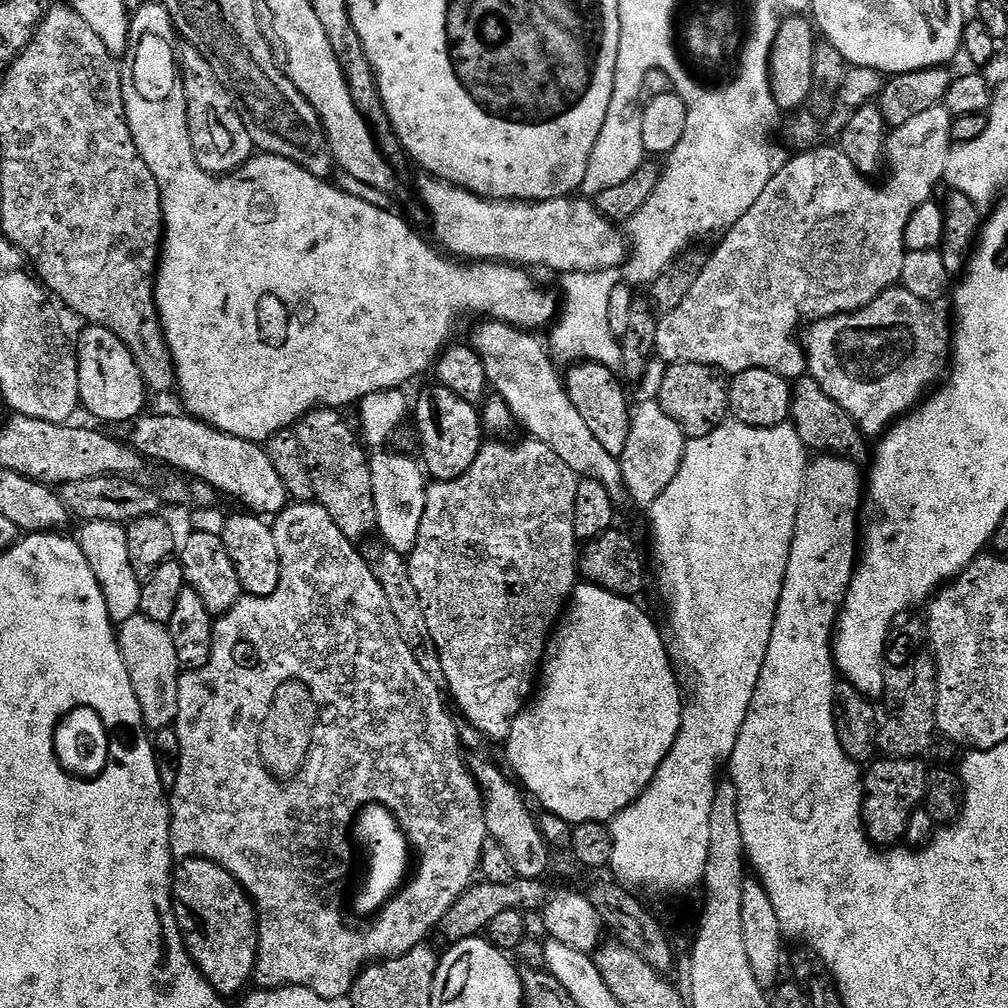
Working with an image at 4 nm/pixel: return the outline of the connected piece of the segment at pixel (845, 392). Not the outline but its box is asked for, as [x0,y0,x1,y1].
[806,286,954,437]

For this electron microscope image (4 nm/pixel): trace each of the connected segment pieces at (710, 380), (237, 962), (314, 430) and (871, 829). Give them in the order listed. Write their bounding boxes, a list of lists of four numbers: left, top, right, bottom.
[[658,363,730,439],[171,858,260,998],[296,409,375,511],[863,758,930,846]]

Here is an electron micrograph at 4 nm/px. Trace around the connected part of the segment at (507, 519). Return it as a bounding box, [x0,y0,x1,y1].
[407,438,580,741]

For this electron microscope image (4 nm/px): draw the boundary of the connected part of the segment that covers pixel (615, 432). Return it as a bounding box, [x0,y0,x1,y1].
[566,361,633,457]

